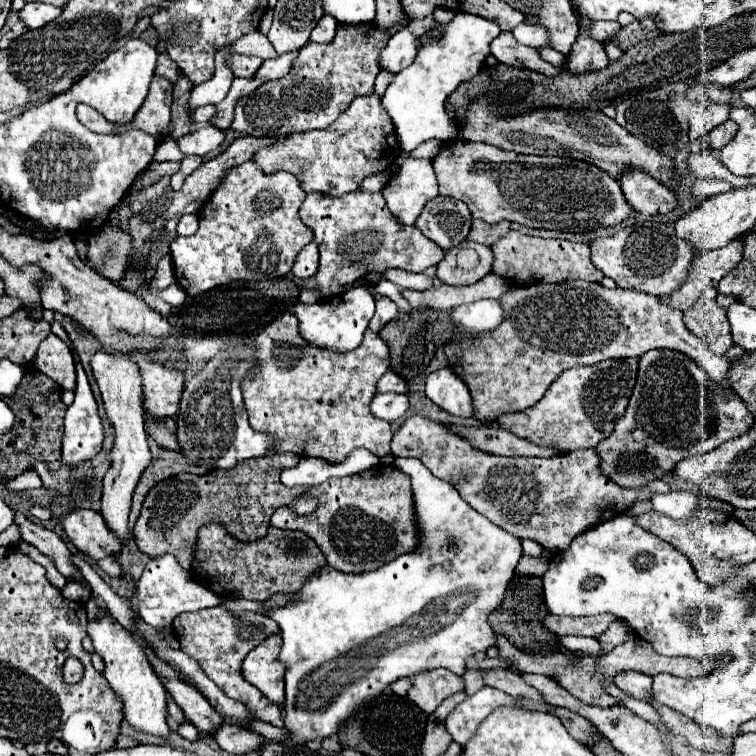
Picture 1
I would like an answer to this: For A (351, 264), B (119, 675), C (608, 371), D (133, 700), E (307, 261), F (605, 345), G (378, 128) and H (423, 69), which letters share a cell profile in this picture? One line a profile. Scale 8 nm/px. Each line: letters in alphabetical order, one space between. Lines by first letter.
A
B D
C
E
F
G
H

